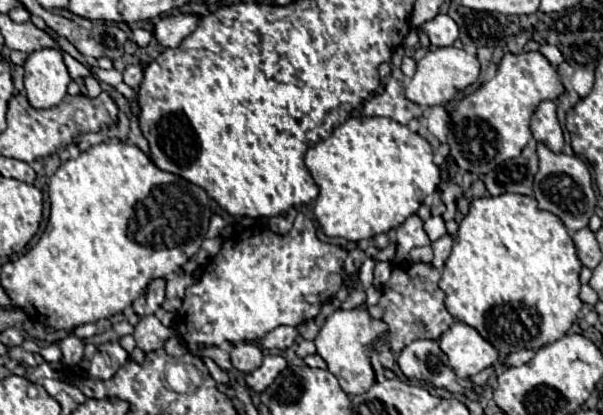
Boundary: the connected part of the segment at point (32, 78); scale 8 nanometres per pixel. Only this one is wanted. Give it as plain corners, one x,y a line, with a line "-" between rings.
41,49
31,53
23,67
25,93
31,107
49,109
63,101
71,77
57,49

